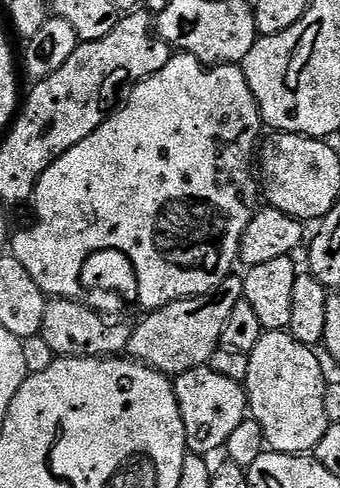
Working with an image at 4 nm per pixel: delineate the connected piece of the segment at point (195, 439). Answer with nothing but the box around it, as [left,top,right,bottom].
[173,366,248,457]

